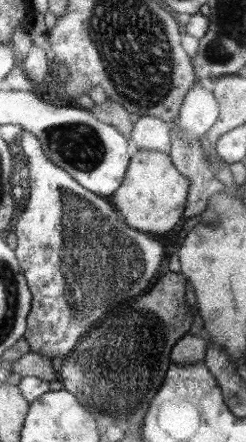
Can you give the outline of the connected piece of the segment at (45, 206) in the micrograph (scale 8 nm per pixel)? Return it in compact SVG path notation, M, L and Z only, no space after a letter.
M24 130L19 136L19 144L30 162L30 196L22 216L19 218L17 235L19 262L27 275L28 282L35 295L34 307L28 321L31 322L25 339L31 346L31 352L46 355L52 360L73 352L90 326L100 320L102 314L112 312L122 300L136 298L150 286L160 262L164 258L164 246L150 238L147 233L135 230L126 224L110 202L104 197L92 194L87 188L76 182L72 175L56 166L44 153L44 147L38 136Z

